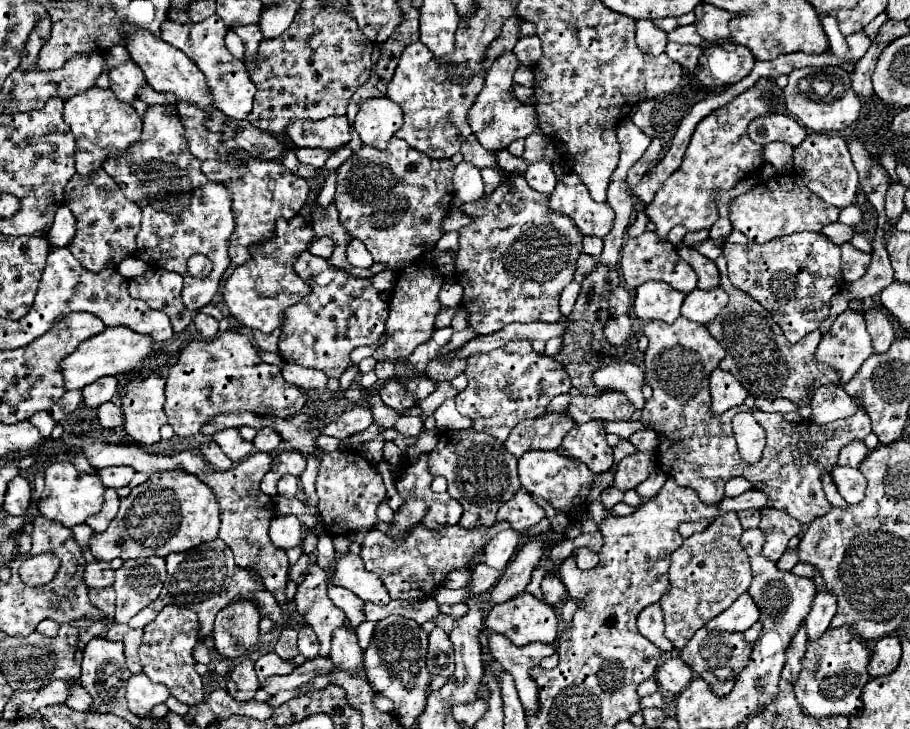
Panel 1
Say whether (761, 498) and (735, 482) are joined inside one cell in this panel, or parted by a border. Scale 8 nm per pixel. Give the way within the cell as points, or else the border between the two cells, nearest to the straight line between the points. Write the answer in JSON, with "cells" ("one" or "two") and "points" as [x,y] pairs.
{"cells":"two","points":[[725,496],[731,498],[739,497],[740,495],[742,495],[742,493],[745,493],[746,491],[750,491],[750,489],[755,488]]}

